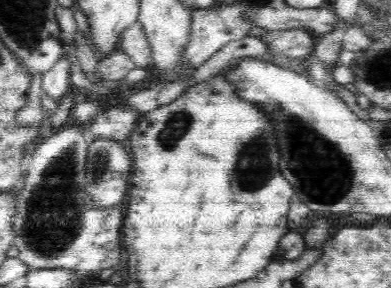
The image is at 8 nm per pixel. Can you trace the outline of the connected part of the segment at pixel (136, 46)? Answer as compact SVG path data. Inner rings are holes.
M137 20L120 34L118 49L129 55L134 68L150 69L152 64L152 50L145 38L143 27Z

